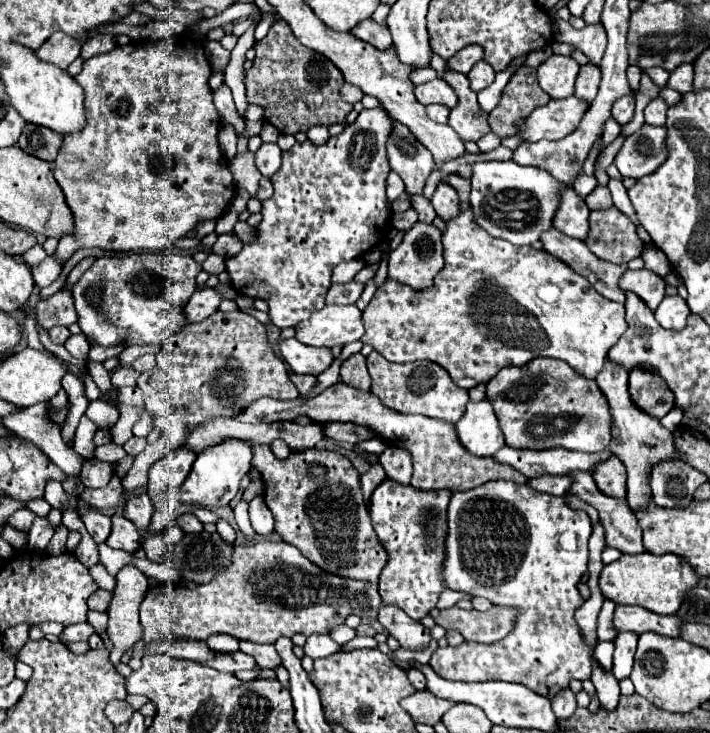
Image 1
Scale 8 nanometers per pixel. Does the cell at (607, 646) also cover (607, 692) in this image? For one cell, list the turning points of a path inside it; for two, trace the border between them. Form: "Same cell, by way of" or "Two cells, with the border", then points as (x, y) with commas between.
Two cells, with the border (595, 663), (597, 665), (600, 665), (602, 670), (611, 672)

